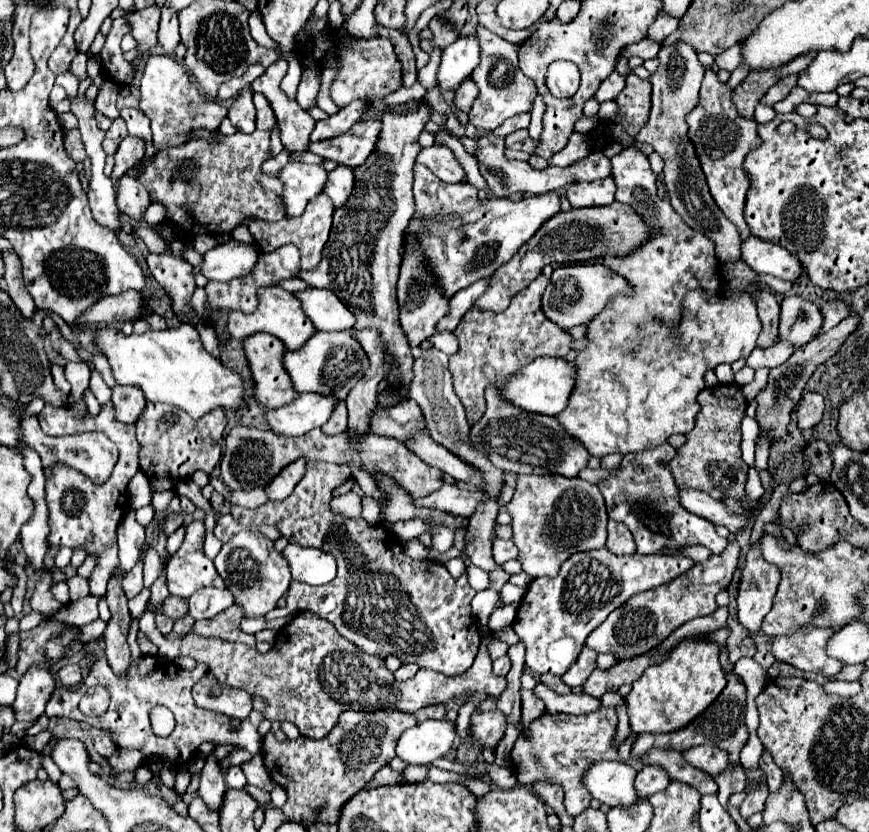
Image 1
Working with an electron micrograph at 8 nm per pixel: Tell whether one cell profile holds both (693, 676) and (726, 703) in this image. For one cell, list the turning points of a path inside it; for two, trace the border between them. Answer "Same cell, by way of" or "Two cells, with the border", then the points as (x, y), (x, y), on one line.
Two cells, with the border (639, 735), (644, 733), (674, 732), (690, 724), (690, 721), (693, 721), (699, 714), (702, 714), (725, 689), (727, 685), (725, 673)

